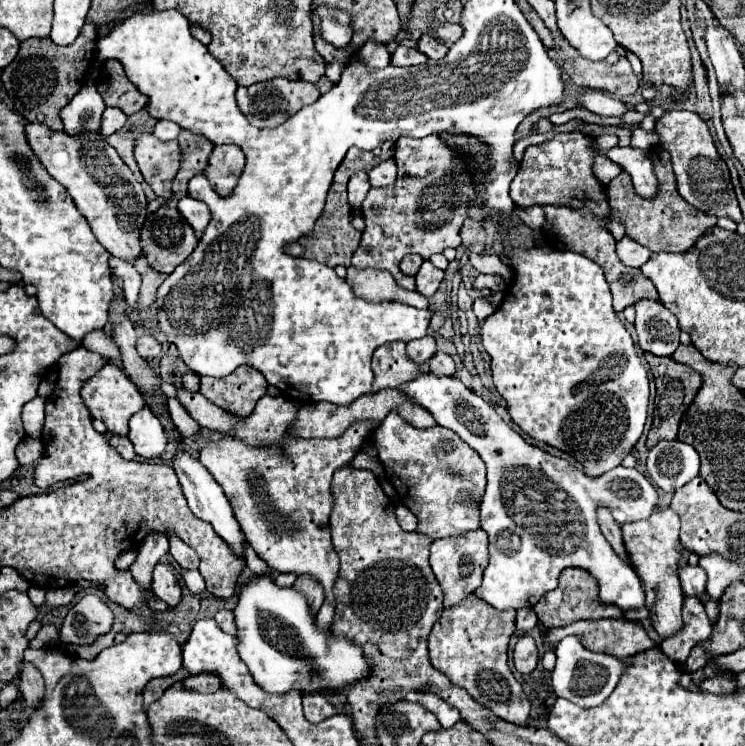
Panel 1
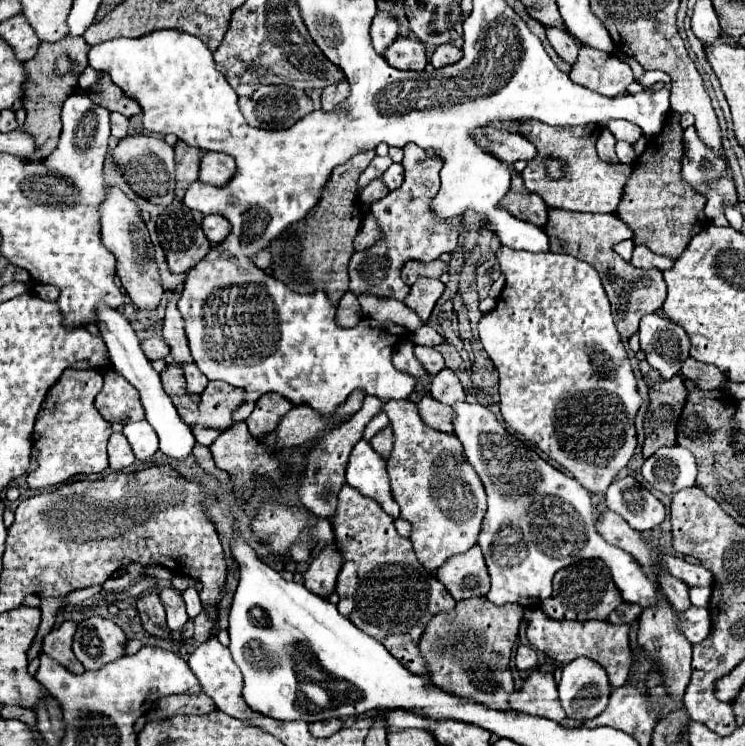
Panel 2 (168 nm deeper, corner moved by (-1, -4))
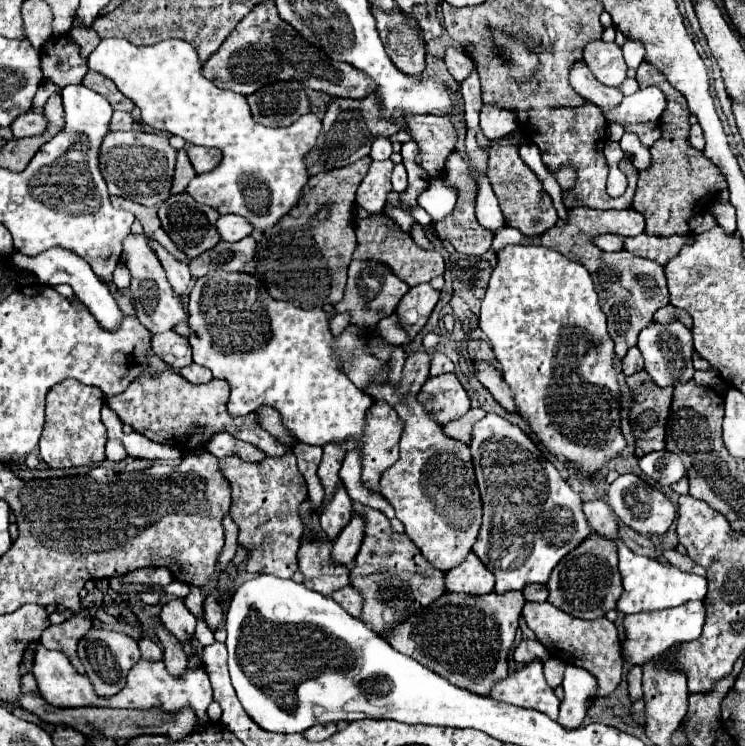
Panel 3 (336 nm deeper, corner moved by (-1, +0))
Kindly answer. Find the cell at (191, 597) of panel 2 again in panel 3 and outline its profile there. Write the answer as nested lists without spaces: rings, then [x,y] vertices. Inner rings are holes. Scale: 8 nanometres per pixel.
[[[197,616],[197,630],[195,630],[195,638],[197,638],[203,646],[207,646],[209,642],[215,642],[213,632],[207,628],[207,624],[203,622],[203,618],[201,618],[201,616]]]

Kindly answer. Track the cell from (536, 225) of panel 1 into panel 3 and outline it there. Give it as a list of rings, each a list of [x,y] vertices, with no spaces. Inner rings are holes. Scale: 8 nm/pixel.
[[[491,142],[487,178],[499,200],[507,226],[523,230],[523,234],[543,234],[545,230],[555,226],[557,212],[553,208],[551,196],[543,190],[543,184],[531,172],[531,168],[519,158],[517,146],[513,146],[513,142]]]

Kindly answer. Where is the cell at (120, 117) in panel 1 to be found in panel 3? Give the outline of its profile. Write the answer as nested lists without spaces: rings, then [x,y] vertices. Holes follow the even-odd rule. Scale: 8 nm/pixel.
[[[115,112],[111,118],[111,130],[131,130],[133,118],[129,112]]]

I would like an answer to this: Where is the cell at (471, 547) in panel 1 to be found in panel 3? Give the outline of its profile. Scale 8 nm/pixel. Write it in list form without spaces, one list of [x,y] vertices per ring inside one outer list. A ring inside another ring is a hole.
[[[469,552],[459,566],[445,572],[445,586],[449,592],[465,592],[481,596],[493,590],[495,578],[485,568],[485,564],[473,552]]]

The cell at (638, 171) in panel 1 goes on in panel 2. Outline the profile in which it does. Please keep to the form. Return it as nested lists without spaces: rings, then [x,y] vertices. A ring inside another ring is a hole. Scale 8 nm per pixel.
[[[603,130],[603,134],[599,136],[597,152],[599,152],[599,158],[605,160],[605,162],[611,162],[611,164],[619,162],[617,154],[615,154],[615,138],[613,138],[613,134],[609,130]]]

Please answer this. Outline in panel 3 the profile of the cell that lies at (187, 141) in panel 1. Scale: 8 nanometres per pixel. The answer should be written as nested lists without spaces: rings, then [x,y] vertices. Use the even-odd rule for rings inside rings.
[[[181,148],[177,152],[177,164],[175,164],[175,178],[173,178],[173,188],[171,192],[173,194],[179,194],[179,192],[185,192],[187,184],[197,176],[197,172],[193,170],[191,162],[189,162],[189,156],[185,152],[185,148]]]

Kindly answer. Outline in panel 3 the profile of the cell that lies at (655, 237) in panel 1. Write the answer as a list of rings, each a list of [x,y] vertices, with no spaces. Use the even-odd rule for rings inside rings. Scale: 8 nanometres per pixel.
[[[647,62],[637,68],[639,88],[657,86],[665,98],[667,108],[663,112],[663,138],[651,146],[651,166],[639,172],[639,182],[633,198],[633,210],[645,216],[645,232],[651,236],[689,236],[689,220],[703,214],[715,200],[715,196],[725,190],[725,176],[719,168],[689,146],[689,108],[685,98],[667,82],[667,78]]]

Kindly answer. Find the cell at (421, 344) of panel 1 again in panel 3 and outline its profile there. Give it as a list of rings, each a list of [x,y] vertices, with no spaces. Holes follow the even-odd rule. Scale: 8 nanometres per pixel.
[[[433,352],[431,354],[431,376],[439,376],[445,372],[453,372],[453,362],[445,354]]]

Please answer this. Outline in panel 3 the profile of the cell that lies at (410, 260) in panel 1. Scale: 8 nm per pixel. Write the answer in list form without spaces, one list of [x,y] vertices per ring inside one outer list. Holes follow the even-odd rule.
[[[371,214],[363,220],[357,220],[355,234],[357,234],[357,248],[353,252],[355,258],[373,258],[373,260],[385,262],[387,266],[391,266],[393,274],[397,274],[409,286],[431,282],[431,278],[443,276],[445,272],[445,262],[439,252],[427,252],[419,248],[413,242],[413,238],[401,232],[399,226],[393,220],[389,220],[385,214]]]

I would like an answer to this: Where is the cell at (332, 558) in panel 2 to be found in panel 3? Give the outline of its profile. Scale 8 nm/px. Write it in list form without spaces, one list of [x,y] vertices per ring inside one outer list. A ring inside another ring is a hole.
[[[355,516],[331,542],[331,560],[343,566],[349,564],[361,546],[361,534],[363,534],[363,522],[361,518]]]

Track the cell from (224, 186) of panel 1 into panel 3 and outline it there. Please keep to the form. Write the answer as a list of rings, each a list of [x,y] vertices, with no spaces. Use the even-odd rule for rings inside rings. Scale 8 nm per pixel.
[[[187,146],[187,152],[189,152],[189,160],[195,168],[197,174],[205,174],[205,172],[211,172],[215,166],[221,164],[221,150],[217,148],[201,148],[201,146]]]

